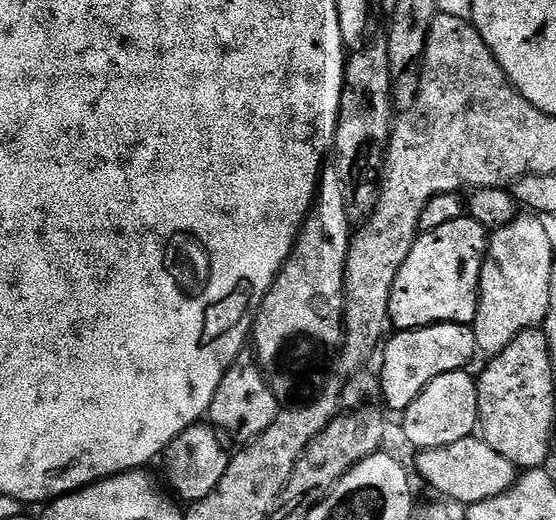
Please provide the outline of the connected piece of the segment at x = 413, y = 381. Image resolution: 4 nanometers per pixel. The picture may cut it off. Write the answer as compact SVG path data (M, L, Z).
M431 324L428 328L399 330L394 334L395 337L392 335L382 345L383 369L378 369L377 375L382 403L387 403L395 414L403 413L413 402L413 398L417 398L417 394L421 394L421 390L425 390L429 382L433 382L433 378L441 378L441 374L464 371L468 367L467 363L477 356L475 329L466 324Z

